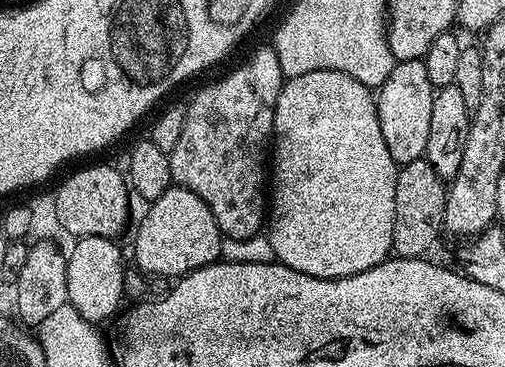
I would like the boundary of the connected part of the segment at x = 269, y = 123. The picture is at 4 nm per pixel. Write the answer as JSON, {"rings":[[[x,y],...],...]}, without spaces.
{"rings":[[[270,45],[263,46],[260,50],[255,50],[236,70],[228,72],[224,78],[219,78],[216,82],[211,82],[208,86],[203,86],[195,95],[192,96],[191,102],[186,103],[187,115],[185,116],[185,124],[181,132],[181,140],[177,140],[177,144],[171,149],[171,180],[174,185],[184,186],[193,192],[197,192],[197,196],[201,196],[201,200],[205,200],[205,204],[209,204],[209,212],[213,212],[213,220],[217,220],[219,231],[228,238],[248,238],[254,234],[260,233],[265,226],[265,175],[269,170],[269,143],[273,138],[275,129],[275,109],[277,108],[277,96],[281,92],[285,79],[281,72],[281,60],[277,60],[277,52]]]}

